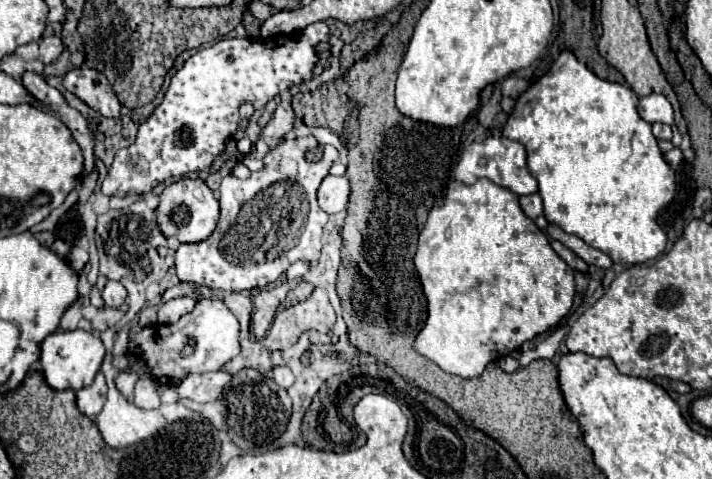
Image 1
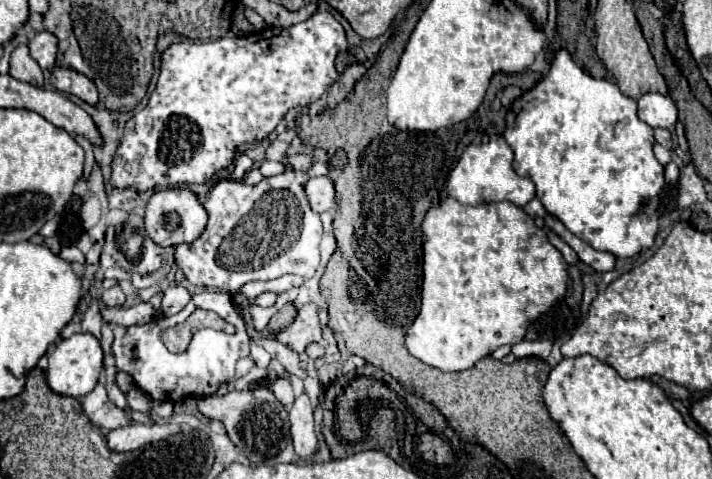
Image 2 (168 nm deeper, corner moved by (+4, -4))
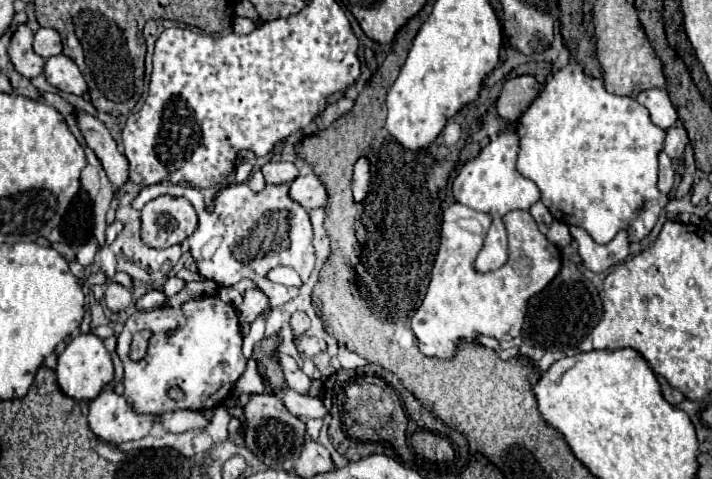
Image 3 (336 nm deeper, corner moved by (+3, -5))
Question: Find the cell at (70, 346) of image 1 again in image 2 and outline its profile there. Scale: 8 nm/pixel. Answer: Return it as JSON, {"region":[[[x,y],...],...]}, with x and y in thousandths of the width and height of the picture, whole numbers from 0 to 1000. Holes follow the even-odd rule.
{"region":[[[103,697],[100,706],[86,710],[66,747],[69,747],[69,764],[66,764],[69,810],[77,814],[80,823],[103,827],[103,831],[125,823],[133,810],[139,793],[139,777],[145,768],[145,731],[139,722],[139,710],[128,697]]]}

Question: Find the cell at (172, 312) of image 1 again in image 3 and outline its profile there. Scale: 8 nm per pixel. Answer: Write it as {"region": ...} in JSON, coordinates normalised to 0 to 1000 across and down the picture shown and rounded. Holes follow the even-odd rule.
{"region":[[[239,578],[239,582],[230,591],[230,612],[233,612],[236,620],[242,620],[242,616],[247,616],[250,608],[256,608],[258,595],[261,595],[258,582],[253,582],[253,578]]]}

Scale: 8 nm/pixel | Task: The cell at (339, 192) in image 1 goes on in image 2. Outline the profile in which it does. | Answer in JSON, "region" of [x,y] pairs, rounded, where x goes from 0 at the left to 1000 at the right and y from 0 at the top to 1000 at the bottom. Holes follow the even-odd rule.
{"region":[[[448,367],[448,372],[437,372],[428,384],[428,405],[431,418],[440,434],[440,443],[451,447],[451,443],[468,443],[473,430],[473,401],[468,388],[468,376],[462,367]]]}

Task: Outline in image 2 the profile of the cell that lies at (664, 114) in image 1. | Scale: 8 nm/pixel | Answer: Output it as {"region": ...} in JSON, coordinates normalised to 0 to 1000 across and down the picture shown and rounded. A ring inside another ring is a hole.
{"region":[[[914,192],[914,196],[903,196],[895,209],[895,217],[897,217],[897,246],[917,267],[923,263],[942,267],[951,255],[951,225],[940,200]]]}

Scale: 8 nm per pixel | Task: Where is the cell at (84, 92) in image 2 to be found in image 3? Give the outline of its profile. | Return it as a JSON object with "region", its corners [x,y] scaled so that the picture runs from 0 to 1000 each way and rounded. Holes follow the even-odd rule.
{"region":[[[76,115],[73,123],[65,127],[65,140],[62,140],[62,157],[65,157],[65,169],[90,190],[90,194],[104,194],[104,198],[118,198],[124,190],[121,182],[121,169],[115,161],[115,152],[110,148],[110,136],[93,119],[93,115]]]}

